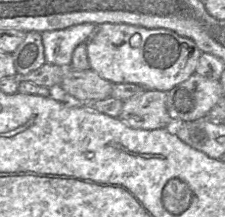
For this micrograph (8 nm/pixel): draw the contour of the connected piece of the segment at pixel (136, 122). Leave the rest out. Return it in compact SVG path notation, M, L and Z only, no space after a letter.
M145 90L123 101L119 118L135 129L164 129L172 121L166 104L166 92Z

